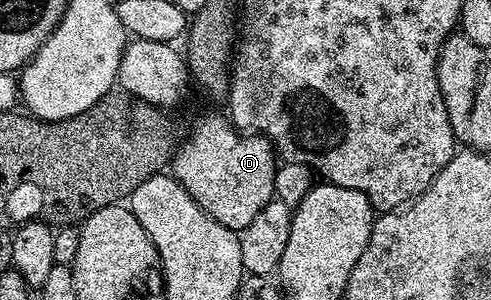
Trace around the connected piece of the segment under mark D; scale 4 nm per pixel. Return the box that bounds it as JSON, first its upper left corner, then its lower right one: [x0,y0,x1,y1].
[172,114,274,233]

